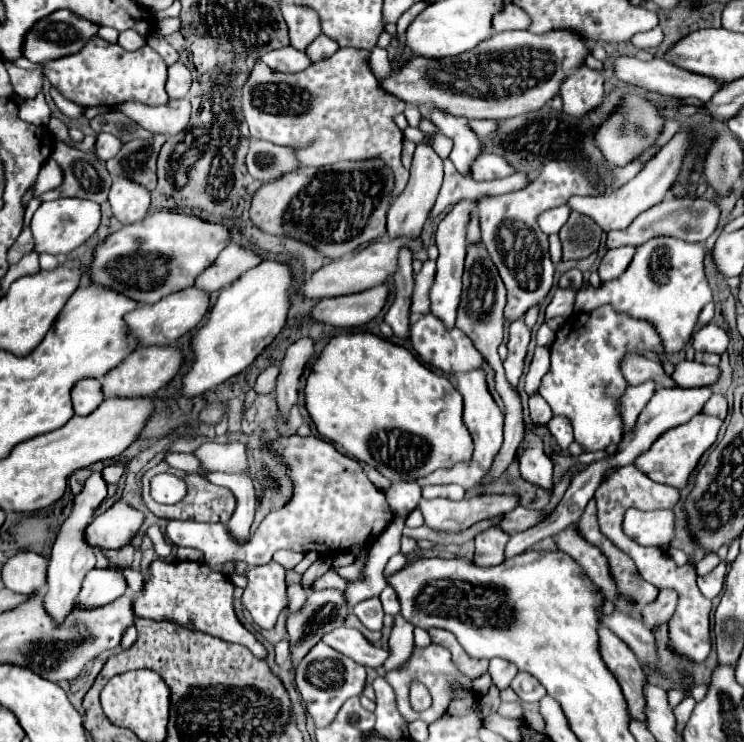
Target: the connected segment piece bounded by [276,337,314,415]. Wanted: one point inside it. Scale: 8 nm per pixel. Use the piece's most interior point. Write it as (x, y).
(299, 353)

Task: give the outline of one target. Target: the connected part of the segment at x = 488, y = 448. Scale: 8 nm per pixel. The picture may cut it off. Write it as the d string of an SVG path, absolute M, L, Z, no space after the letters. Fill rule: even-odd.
M474 369L468 373L462 373L458 377L458 391L464 397L464 423L474 439L474 455L472 455L472 463L470 465L456 465L454 469L446 471L446 469L438 469L432 475L420 479L420 485L434 485L434 483L458 483L464 489L472 489L476 487L482 477L488 473L494 455L498 453L500 445L502 445L502 425L504 425L504 415L500 411L500 407L496 405L494 397L488 391L488 383L486 383L486 373L484 369Z

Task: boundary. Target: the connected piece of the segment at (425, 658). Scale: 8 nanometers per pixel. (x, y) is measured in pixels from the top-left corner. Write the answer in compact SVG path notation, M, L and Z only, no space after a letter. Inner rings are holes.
M434 643L428 645L428 647L424 647L424 649L416 647L414 653L412 653L412 657L410 657L410 661L408 661L402 669L386 673L386 681L392 685L392 689L394 689L394 693L396 693L396 699L398 699L398 711L402 713L402 717L404 717L408 723L410 723L410 721L416 721L416 719L422 719L422 721L426 721L426 723L436 721L436 719L448 709L448 703L450 703L450 699L452 699L452 691L450 691L450 683L452 683L452 681L460 681L462 685L470 687L470 677L464 677L464 675L454 667L454 663L450 661L450 653L448 653L444 647L434 645ZM414 679L422 681L422 683L428 687L430 695L432 695L432 707L430 707L428 711L416 713L416 711L410 707L410 703L408 703L408 687L410 687L410 683L412 683Z

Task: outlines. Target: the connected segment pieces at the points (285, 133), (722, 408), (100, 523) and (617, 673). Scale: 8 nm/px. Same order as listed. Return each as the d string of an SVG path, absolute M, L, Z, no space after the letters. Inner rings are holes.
M340 47L332 57L328 57L326 61L312 63L302 73L278 73L266 63L258 61L246 85L242 87L242 115L250 127L252 139L264 139L274 145L294 149L300 165L306 167L322 167L338 161L364 161L368 157L382 157L382 161L386 161L386 167L390 167L394 173L394 193L390 193L390 199L396 199L408 183L408 171L400 163L404 135L396 127L394 115L402 113L406 109L406 103L378 89L376 77L368 67L368 59L370 51L366 49Z
M712 395L712 397L708 399L708 403L704 405L702 411L708 413L708 415L716 415L716 417L724 419L724 417L726 417L726 411L728 411L726 397L724 397L724 395Z
M118 501L86 527L84 537L90 547L120 549L138 531L142 521L144 521L144 515L140 511Z
M604 625L600 627L600 655L624 691L628 713L632 715L634 721L646 725L644 687L648 679L642 671L640 661L634 657L632 649Z

